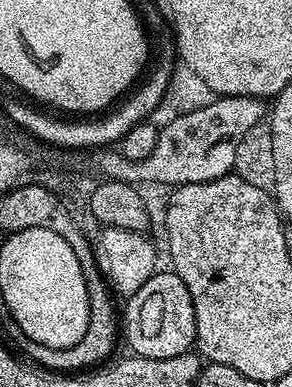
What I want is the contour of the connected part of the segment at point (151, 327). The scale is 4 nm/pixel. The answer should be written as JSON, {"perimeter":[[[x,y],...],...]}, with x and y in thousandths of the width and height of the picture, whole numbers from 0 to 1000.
{"perimeter":[[[606,705],[538,708],[490,731],[421,798],[421,871],[466,920],[582,925],[644,910],[671,884],[668,798],[654,757]]]}

